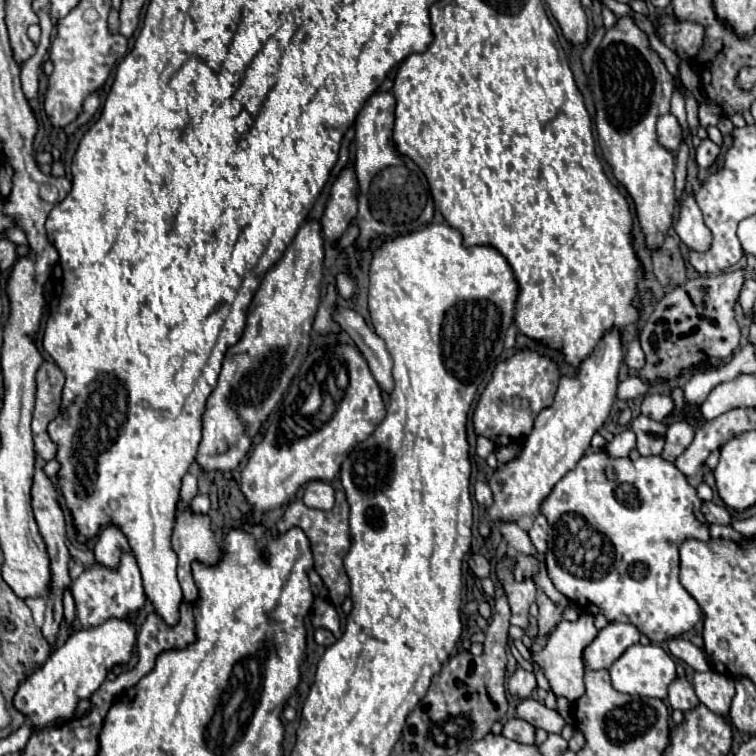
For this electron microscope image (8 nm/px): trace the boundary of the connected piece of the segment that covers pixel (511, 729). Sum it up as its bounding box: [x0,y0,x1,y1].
[503,719,535,745]

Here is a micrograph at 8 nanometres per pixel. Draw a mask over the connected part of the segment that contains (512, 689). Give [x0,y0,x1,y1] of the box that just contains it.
[509,667,537,699]

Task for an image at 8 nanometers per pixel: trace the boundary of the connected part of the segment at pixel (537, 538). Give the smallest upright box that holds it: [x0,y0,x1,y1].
[529,515,549,555]

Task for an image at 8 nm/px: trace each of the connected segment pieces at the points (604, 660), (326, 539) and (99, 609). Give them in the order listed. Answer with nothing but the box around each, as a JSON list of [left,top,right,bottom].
[[583,623,639,669],[277,491,351,607],[71,551,145,627]]

